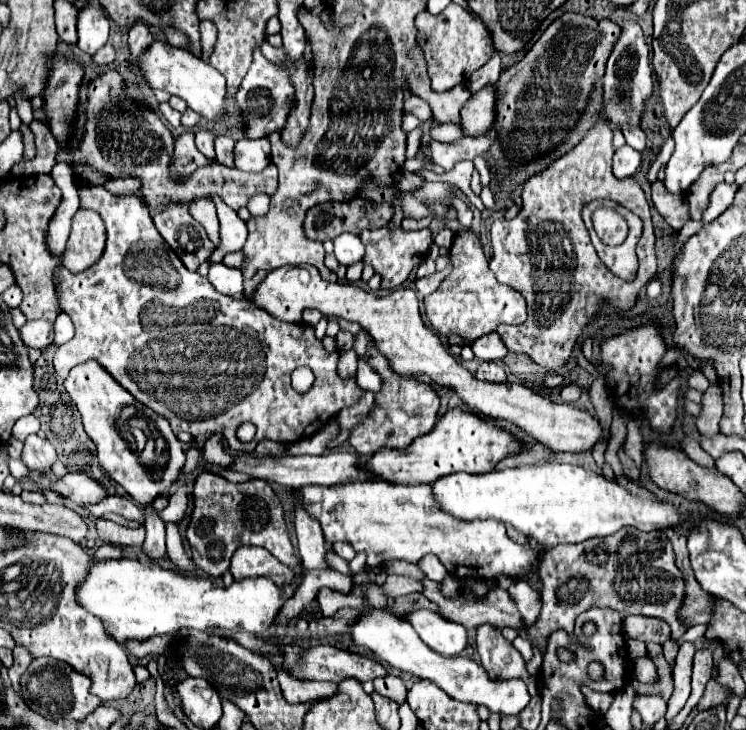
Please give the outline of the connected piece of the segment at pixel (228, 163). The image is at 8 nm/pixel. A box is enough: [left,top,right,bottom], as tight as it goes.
[215,135,235,167]

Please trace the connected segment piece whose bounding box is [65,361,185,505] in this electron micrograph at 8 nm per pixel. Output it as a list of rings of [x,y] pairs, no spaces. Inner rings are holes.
[[[85,361],[73,367],[65,379],[65,389],[71,395],[73,403],[77,405],[83,417],[85,431],[97,445],[99,463],[109,473],[109,477],[115,479],[131,497],[135,497],[139,503],[145,503],[145,505],[149,505],[157,495],[169,493],[171,485],[179,477],[179,469],[185,463],[183,443],[177,439],[176,434],[173,435],[169,421],[145,405],[139,404],[139,401],[133,401],[133,397],[129,397],[129,393],[121,389],[121,385],[117,385],[117,381],[113,381],[109,371],[105,371],[97,361]],[[129,405],[133,405],[139,413],[145,413],[145,417],[155,423],[157,430],[165,439],[165,465],[161,465],[161,473],[149,473],[149,469],[145,469],[145,465],[141,465],[141,461],[133,457],[133,451],[129,449],[129,445],[125,445],[125,439],[121,437],[121,433],[117,433],[117,417],[121,417],[123,409]]]

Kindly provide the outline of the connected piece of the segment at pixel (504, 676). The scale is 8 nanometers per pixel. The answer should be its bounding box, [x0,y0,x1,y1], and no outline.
[477,623,540,697]

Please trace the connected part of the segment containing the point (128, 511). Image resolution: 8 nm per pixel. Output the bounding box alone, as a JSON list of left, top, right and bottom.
[87,495,147,523]

